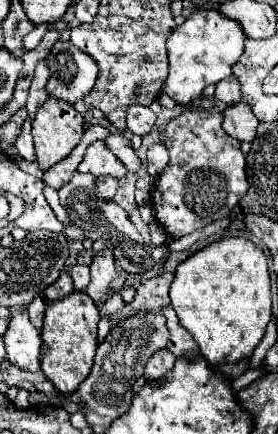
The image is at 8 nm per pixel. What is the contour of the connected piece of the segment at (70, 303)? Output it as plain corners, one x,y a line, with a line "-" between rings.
72,292
68,298
60,298
60,302
52,302
44,312
44,326
42,326
42,372
46,378
62,392
74,392
80,382
90,374
92,360
98,348
96,342
96,326
100,314
94,300
86,292

